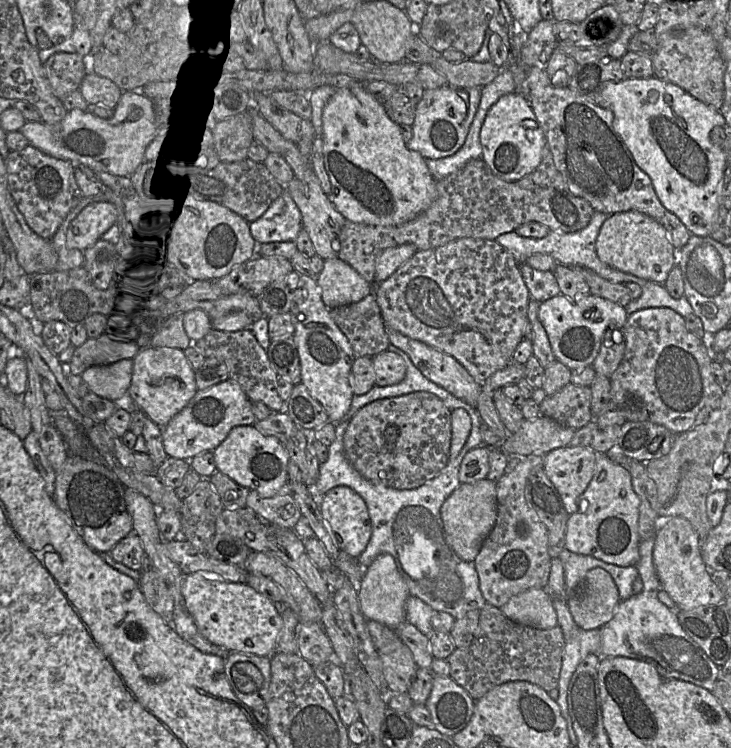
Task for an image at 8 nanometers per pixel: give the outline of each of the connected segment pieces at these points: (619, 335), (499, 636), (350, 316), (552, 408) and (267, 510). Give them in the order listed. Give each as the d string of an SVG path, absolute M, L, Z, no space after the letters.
M607 329L599 352L592 363L595 373L610 378L620 364L624 351L625 343L622 331Z
M486 604L480 610L479 625L471 643L455 648L446 659L450 666L449 676L471 696L478 700L490 689L509 681L527 681L549 692L558 687L565 639L557 625L550 629L537 629L513 622L499 608Z
M374 292L357 303L330 310L334 322L351 344L355 359L373 358L388 350L387 327Z
M568 383L539 405L540 415L559 424L578 430L593 420L591 413L591 388Z
M250 490L246 507L253 510L259 518L278 528L293 529L302 516L299 506L288 490L271 498L263 498L256 491Z

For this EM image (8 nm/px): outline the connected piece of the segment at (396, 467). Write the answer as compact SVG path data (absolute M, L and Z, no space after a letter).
M425 391L412 392L406 395L383 398L360 408L350 419L343 437L344 455L349 463L368 481L376 485L391 487L397 490L415 489L433 479L447 465L451 445L451 411L434 394Z

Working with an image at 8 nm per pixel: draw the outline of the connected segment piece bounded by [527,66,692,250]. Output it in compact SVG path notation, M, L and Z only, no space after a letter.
M541 66L529 67L528 85L527 101L543 130L554 165L570 192L587 200L594 211L609 216L631 210L643 213L665 228L676 250L684 247L692 234L660 202L649 176L638 167L629 149L615 132L613 113L567 87L554 87Z

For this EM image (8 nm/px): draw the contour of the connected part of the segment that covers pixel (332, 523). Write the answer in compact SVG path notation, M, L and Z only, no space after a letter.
M337 486L319 499L319 508L325 529L335 545L343 552L357 559L367 547L371 538L372 526L365 501L347 486Z

